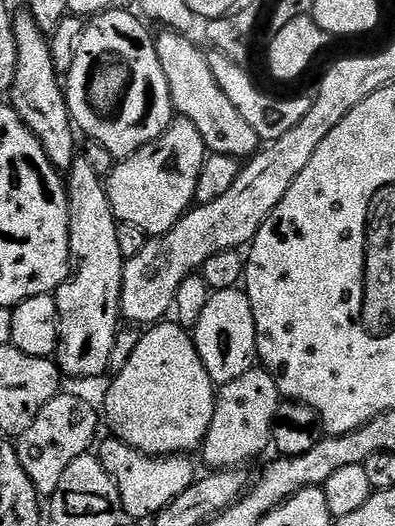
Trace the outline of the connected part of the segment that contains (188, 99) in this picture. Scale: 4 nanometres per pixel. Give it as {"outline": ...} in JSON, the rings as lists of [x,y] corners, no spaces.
{"outline":[[[173,32],[159,33],[156,38],[160,68],[164,68],[177,117],[196,124],[196,132],[200,132],[210,154],[226,154],[239,160],[249,159],[258,153],[260,139],[256,132],[252,132],[248,120],[244,120],[244,116],[232,108],[220,84],[216,84],[216,76],[212,76],[207,51],[202,51],[194,40],[193,37]]]}

